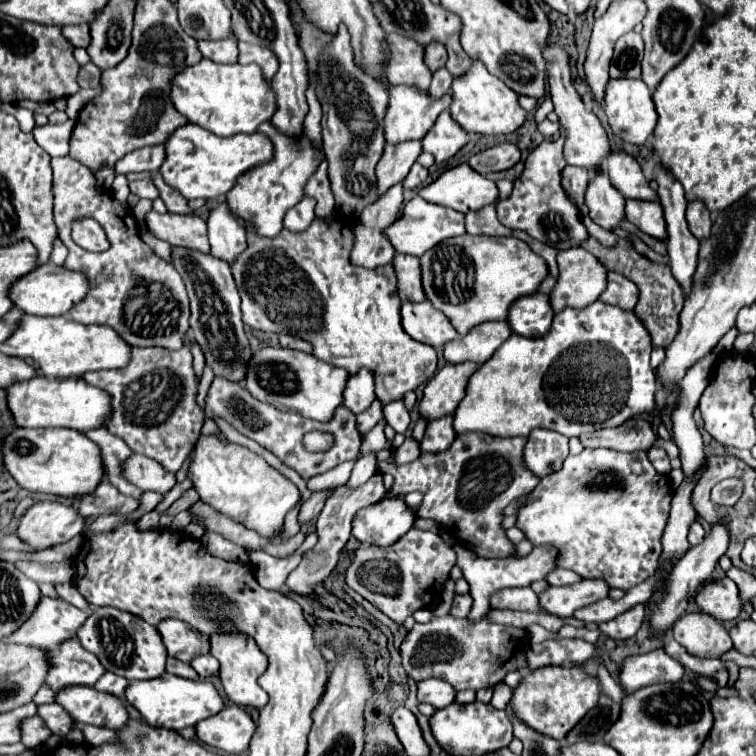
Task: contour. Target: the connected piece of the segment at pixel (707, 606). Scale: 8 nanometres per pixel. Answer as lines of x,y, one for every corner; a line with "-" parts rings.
729,577
707,583
695,595
695,603
697,603
699,611
709,613
711,617
715,617
719,621
731,621
741,613
739,589

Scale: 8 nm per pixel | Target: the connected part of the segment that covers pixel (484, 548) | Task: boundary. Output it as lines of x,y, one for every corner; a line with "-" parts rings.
477,431
461,433
455,437
451,447
443,453
421,453
413,463
407,465
394,465
387,461
378,464
378,470
385,474
391,473
395,477
393,495
407,495
411,491
423,493
423,503
419,505
419,517
429,517
437,521
455,541
459,541
463,547
473,551
479,557
509,557
515,553
515,545
507,539
505,529
501,527
503,523
503,509
511,503
517,501
525,495
529,495
539,479
531,475
523,463
523,447
527,439
499,439
493,435
483,435

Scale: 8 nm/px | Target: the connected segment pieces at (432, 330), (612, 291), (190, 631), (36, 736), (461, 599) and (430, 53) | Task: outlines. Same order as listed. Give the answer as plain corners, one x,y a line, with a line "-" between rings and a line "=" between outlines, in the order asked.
429,301
403,303
401,323
409,337
431,347
441,347
447,341
457,339
457,331
451,325
451,321
441,311
437,311
=
613,271
607,273
607,289
601,293
599,301
631,311
637,303
637,297
639,297
639,291
635,283
631,283
619,273
613,273
=
165,619
157,625
157,631
163,637
169,657
173,659
191,663
195,657
209,653
209,637
195,631
193,627
187,627
187,623
=
35,717
35,719
27,719
27,723
23,723
23,739
21,743
27,747
27,749
37,749
41,747
43,743
49,741
51,737
51,729
43,723
43,719
=
455,595
453,605
451,605
451,615
467,617
469,609
471,609
471,597
469,595
=
433,41
427,45
425,49
425,59
427,59
427,65
431,67
431,71
443,67
447,63
447,49
443,43
439,41

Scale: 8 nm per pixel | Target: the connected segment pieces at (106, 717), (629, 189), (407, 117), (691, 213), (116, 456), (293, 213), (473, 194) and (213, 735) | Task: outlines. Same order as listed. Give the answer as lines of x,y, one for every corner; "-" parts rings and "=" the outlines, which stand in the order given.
95,687
59,691
57,703
63,705
79,725
97,725
111,731
121,731
129,725
129,711
123,699
101,693
=
613,153
607,161
607,175
611,185
625,197
625,199
639,199
639,201
659,201
657,193
649,187
647,179
641,173
639,163
627,153
=
411,85
391,87
389,89
389,107
385,113
385,141
401,143
401,141
409,141
409,139
423,139
425,133
433,127
439,113
449,109
451,101
453,101
451,93
435,99
435,97
427,95
427,91
421,91
419,87
411,87
=
695,201
687,205
687,223
689,223
689,231
699,239
705,241
711,235
711,217
707,207
703,207
703,203
=
99,427
99,429
91,429
91,431
85,431
85,437
89,437
101,451
101,459
103,459
103,467
105,467
105,473
107,473
107,479
123,493
123,495
129,495
129,497
135,497
135,499
141,499
143,491
131,483
127,483
123,477
121,477
121,461
127,459
127,455
131,455
133,451
127,447
127,443
109,433
105,427
=
303,197
295,207
291,207
291,211
287,211
285,221
283,221
285,229
289,229
289,231
293,231
293,233
303,233
303,231
307,231
307,227
309,227
309,225
313,223
313,219
315,219
313,209
315,209
315,199
=
461,163
439,175
431,185
423,187
419,195
435,205
451,207
459,213
481,209
487,203
497,201
497,187
487,177
473,171
467,163
=
231,705
201,721
195,727
195,733
197,739
205,745
241,755
249,749
249,741
255,733
255,723
239,705

